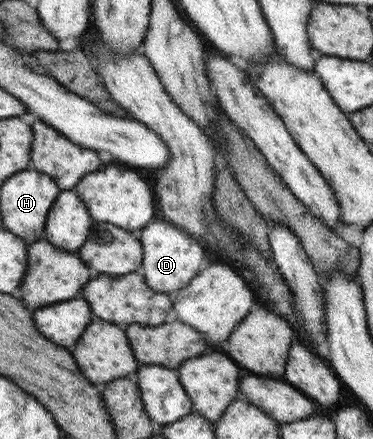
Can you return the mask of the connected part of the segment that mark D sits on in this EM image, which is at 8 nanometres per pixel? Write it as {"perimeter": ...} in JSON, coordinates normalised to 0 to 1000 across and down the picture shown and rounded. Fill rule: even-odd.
{"perimeter":[[[418,501],[402,515],[391,515],[386,533],[373,538],[389,560],[389,595],[381,597],[375,622],[416,663],[445,670],[483,663],[536,620],[542,592],[552,588],[552,569],[531,556],[534,547],[520,547],[493,524]]]}

